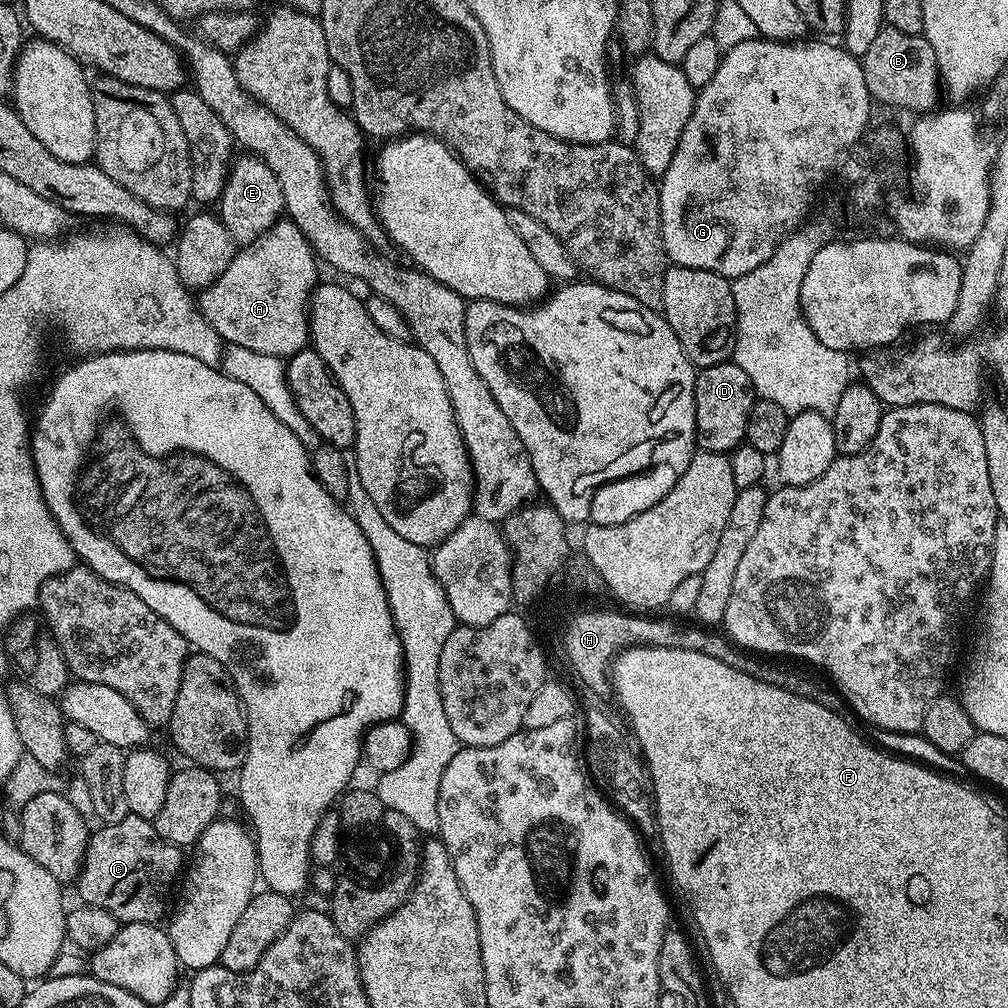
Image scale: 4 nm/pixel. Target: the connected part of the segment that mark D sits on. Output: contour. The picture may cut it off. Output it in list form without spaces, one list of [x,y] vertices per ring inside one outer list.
[[[729,362],[699,369],[694,382],[695,447],[706,452],[728,454],[745,443],[746,418],[750,418],[753,399],[752,383],[746,378],[742,366]]]

